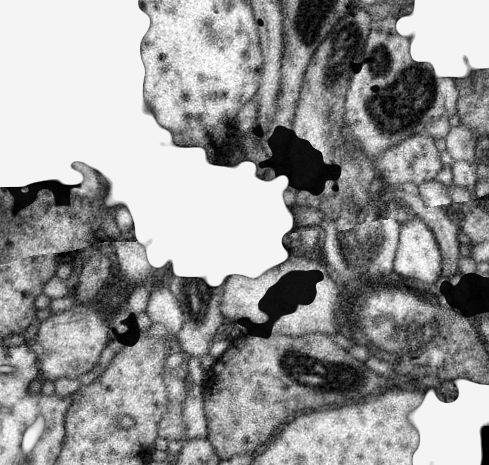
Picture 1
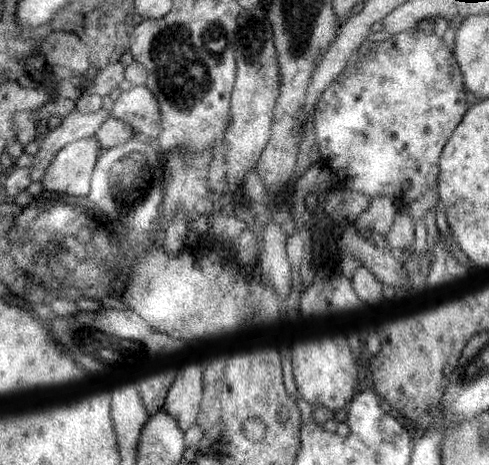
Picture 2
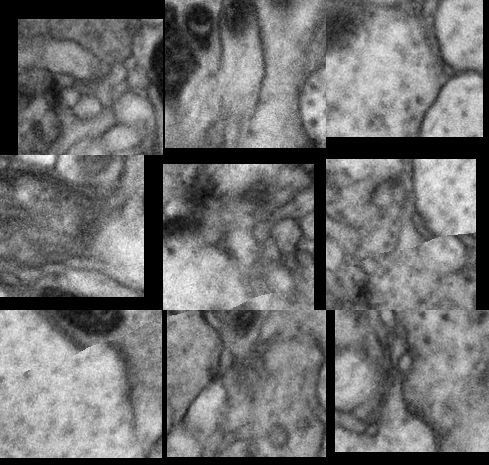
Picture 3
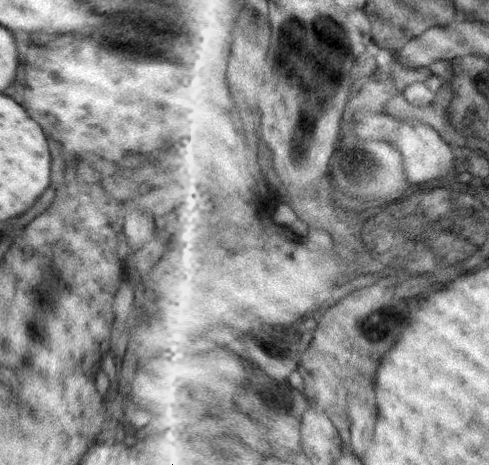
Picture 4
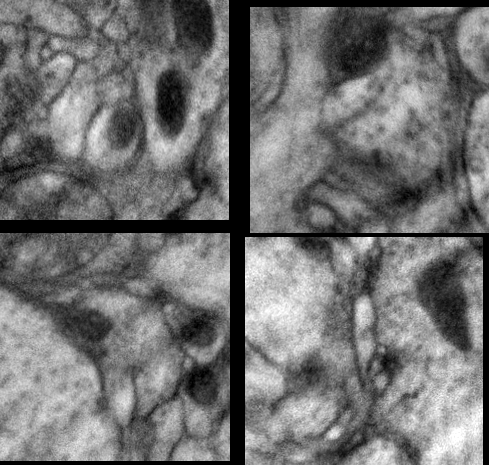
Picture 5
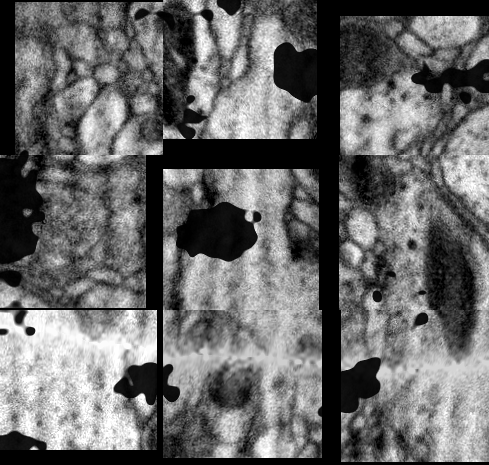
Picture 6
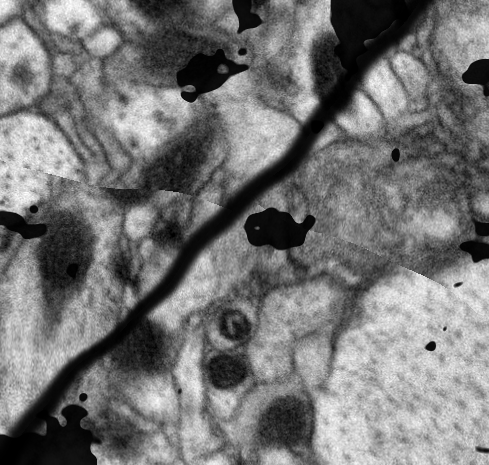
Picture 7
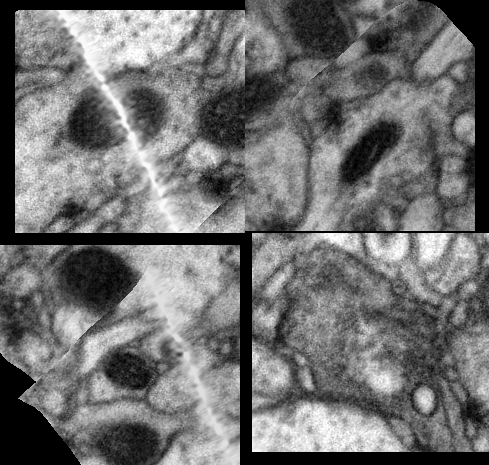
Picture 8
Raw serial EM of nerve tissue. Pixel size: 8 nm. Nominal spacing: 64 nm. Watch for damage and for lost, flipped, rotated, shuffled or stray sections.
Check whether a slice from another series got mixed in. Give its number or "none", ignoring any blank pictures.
none

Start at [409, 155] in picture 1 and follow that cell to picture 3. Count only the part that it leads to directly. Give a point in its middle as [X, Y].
[132, 110]

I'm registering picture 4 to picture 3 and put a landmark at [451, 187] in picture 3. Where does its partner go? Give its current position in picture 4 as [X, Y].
[13, 167]

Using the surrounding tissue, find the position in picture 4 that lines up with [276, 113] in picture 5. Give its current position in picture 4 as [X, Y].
[230, 117]

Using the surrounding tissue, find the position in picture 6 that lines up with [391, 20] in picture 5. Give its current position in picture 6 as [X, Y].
[394, 41]

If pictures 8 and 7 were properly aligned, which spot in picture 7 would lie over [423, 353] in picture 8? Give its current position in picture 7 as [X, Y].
[449, 166]

